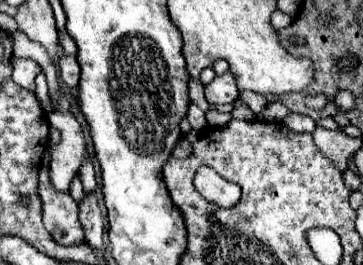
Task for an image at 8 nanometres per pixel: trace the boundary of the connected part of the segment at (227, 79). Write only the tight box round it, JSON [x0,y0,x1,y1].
[204,72,238,104]

